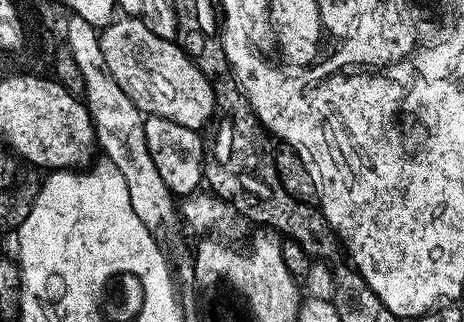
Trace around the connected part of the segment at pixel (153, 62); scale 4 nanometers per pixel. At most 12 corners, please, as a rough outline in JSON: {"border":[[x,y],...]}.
{"border":[[141,18],[99,32],[109,74],[140,112],[203,130],[211,80]]}

